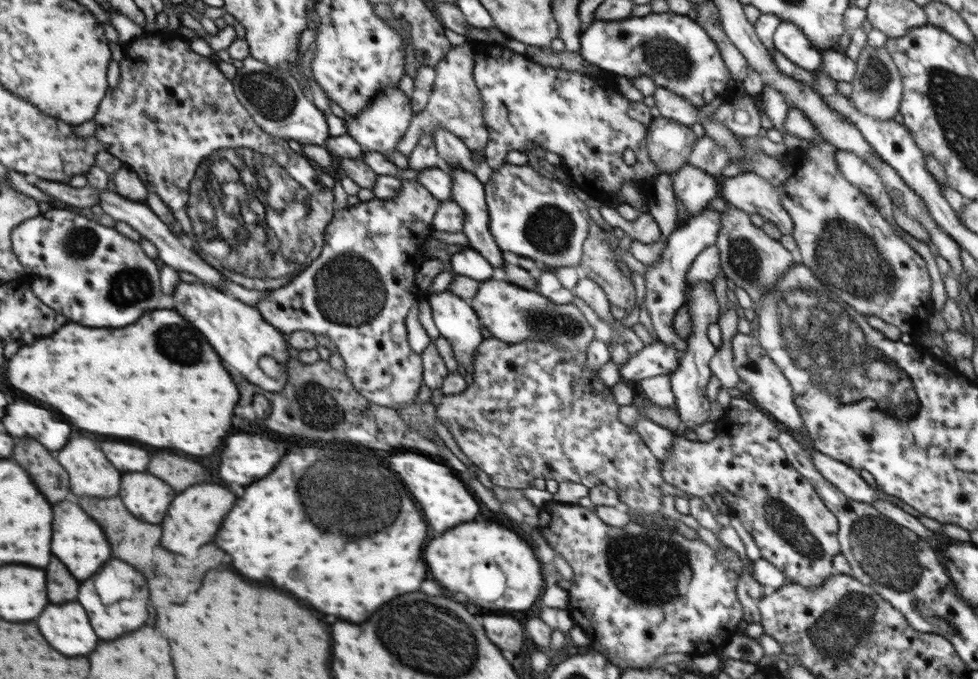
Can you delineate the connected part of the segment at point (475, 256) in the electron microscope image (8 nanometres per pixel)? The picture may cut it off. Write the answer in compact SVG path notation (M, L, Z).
M471 247L451 255L449 265L456 275L468 276L478 283L491 279L494 274L494 267Z

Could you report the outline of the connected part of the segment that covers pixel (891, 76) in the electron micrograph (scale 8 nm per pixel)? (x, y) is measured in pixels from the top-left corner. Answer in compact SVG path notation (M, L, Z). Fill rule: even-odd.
M866 45L857 60L858 70L852 79L853 91L849 96L858 112L876 120L892 120L900 114L903 88L900 71L884 47Z

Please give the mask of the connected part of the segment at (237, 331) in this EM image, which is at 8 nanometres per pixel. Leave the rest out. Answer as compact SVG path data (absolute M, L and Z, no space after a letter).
M182 282L176 288L174 298L176 311L180 312L190 324L194 324L206 336L208 342L212 344L212 348L218 352L218 356L224 362L228 362L232 368L236 368L248 382L252 382L268 392L276 392L286 387L287 372L282 373L279 379L274 379L268 377L258 365L258 360L262 356L272 356L284 367L290 357L286 336L275 326L266 322L258 309L244 304L235 297L232 298L230 294L223 293L219 289L214 290L214 288L202 286L202 284Z

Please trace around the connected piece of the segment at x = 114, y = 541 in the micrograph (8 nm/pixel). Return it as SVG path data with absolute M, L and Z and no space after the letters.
M114 496L114 498L80 498L78 502L82 502L82 506L86 506L86 510L90 510L90 514L94 514L94 518L98 518L98 522L102 522L102 530L106 530L106 536L110 538L114 558L120 558L120 560L132 564L140 572L144 572L152 564L152 552L160 544L160 532L162 532L160 526L146 524L146 522L134 518L124 508L124 504L118 496Z

